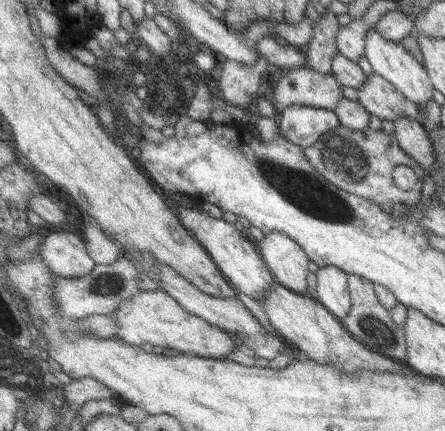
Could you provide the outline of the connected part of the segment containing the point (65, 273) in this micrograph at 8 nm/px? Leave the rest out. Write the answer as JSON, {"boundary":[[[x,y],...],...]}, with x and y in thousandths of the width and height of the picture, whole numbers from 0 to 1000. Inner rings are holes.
{"boundary":[[[106,534],[103,550],[88,566],[90,599],[117,638],[146,647],[180,645],[211,619],[187,557],[151,536]]]}

